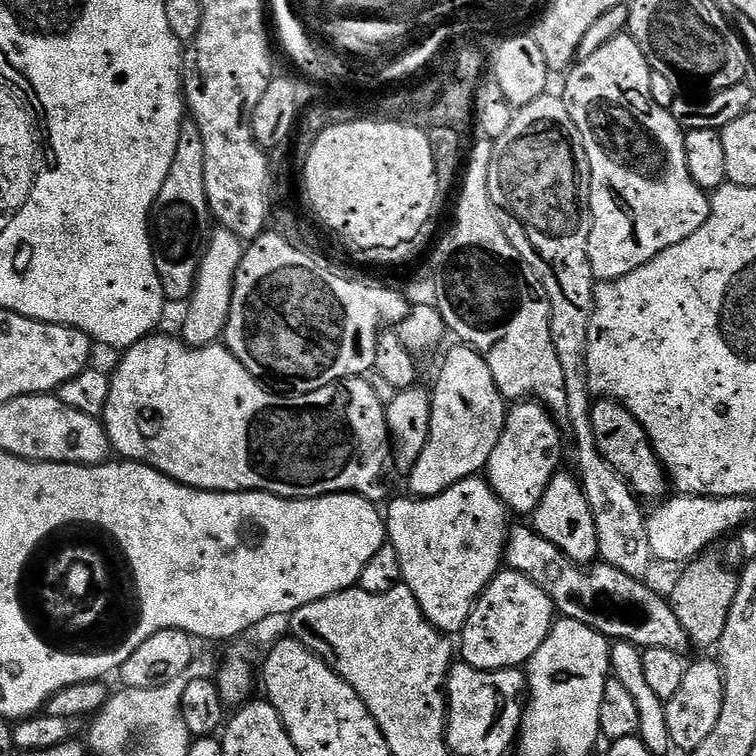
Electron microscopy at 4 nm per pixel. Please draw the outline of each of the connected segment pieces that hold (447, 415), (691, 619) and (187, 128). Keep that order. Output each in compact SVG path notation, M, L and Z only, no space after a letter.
M456 346L444 356L440 364L440 373L436 376L436 388L432 393L432 417L430 418L430 434L418 462L407 473L408 488L413 497L423 498L437 496L450 486L462 482L471 476L480 476L487 469L490 454L494 454L494 446L498 446L498 438L504 433L506 419L506 401L504 395L494 386L494 374L490 374L490 366L473 348Z
M700 554L683 569L684 572L676 580L672 588L670 603L674 614L678 614L678 622L682 622L682 630L686 630L688 639L693 645L704 648L719 645L722 630L726 630L726 618L730 618L730 606L734 606L734 598L738 594L740 577L731 572L716 556Z
M188 118L180 127L178 150L174 150L170 174L166 174L162 190L158 190L150 217L150 228L154 233L154 266L169 301L187 301L195 290L196 275L200 273L200 263L210 235L208 224L210 213L206 198L206 149L202 146L202 130L195 120Z

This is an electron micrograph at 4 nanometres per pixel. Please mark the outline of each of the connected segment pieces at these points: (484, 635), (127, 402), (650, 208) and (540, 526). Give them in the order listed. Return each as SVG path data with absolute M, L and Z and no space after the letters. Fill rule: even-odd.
M501 570L486 586L458 640L458 656L463 663L489 672L499 668L520 668L546 642L554 623L552 600L530 578L511 570Z
M153 334L147 336L145 340L139 340L134 346L130 346L121 356L120 365L116 368L116 373L113 371L110 376L110 398L106 398L106 410L102 417L104 429L108 432L108 437L112 443L113 453L117 457L123 458L125 461L134 464L144 464L147 468L158 470L164 476L169 476L170 479L176 480L180 484L185 484L191 488L201 488L204 492L269 492L275 496L281 496L287 500L309 500L315 496L329 496L335 492L354 492L357 496L365 496L367 500L380 502L384 496L384 463L389 463L390 460L390 437L388 434L388 419L384 413L386 404L380 396L367 384L367 379L359 376L348 376L345 380L335 380L330 386L322 386L313 392L302 392L299 394L285 394L280 390L273 390L271 387L265 386L256 377L250 374L250 370L246 370L246 366L242 366L242 362L238 362L236 355L229 350L223 343L217 342L214 344L205 344L203 346L193 346L184 343L183 339L172 336L160 336L161 334Z
M621 34L610 38L610 42L606 42L606 46L600 47L595 54L590 54L590 58L579 61L567 73L568 81L564 84L564 92L562 91L562 99L568 105L570 118L574 118L574 126L578 126L578 134L582 138L586 158L590 162L588 214L592 218L592 225L588 239L588 261L592 275L597 281L622 278L626 274L630 274L630 270L638 270L638 266L646 266L646 262L650 262L655 256L662 254L662 250L666 250L670 246L678 246L678 242L690 238L690 234L694 234L694 230L698 230L698 226L702 226L702 222L706 222L712 209L709 193L700 188L698 182L694 182L694 178L690 178L690 166L686 166L685 129L681 128L671 111L658 106L658 102L654 102L654 98L650 94L652 73L651 66L646 62L646 54L642 54L638 42L634 42L634 38L630 35Z
M560 470L552 477L550 486L546 486L546 494L542 494L542 502L538 502L535 512L531 513L530 524L538 534L542 534L542 538L546 538L546 542L554 542L566 558L587 566L600 555L598 526L594 526L594 514L590 510L590 502L586 502L584 487L569 472Z

